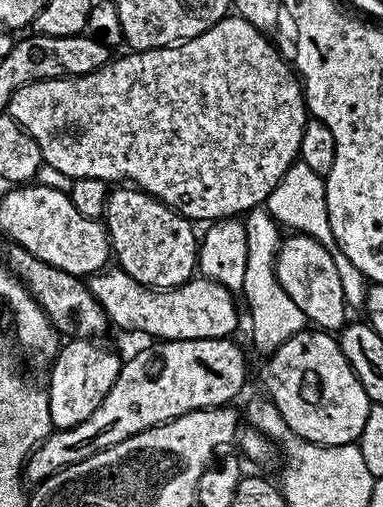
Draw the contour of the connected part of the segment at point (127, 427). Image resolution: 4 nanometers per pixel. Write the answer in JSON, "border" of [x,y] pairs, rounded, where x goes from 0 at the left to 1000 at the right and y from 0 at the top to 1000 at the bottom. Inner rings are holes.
{"border":[[[614,669],[580,671],[420,671],[397,675],[389,686],[347,698],[313,722],[313,736],[277,785],[225,824],[225,832],[204,832],[191,844],[162,844],[138,850],[110,874],[97,876],[84,897],[73,901],[68,939],[76,949],[102,951],[131,943],[151,927],[183,919],[193,911],[214,911],[235,903],[235,895],[256,895],[329,864],[363,852],[379,852],[407,836],[428,836],[436,828],[465,824],[488,813],[520,805],[572,805],[608,795],[606,787],[637,765],[637,748],[648,742],[648,718],[637,712],[637,694],[614,679]]]}

